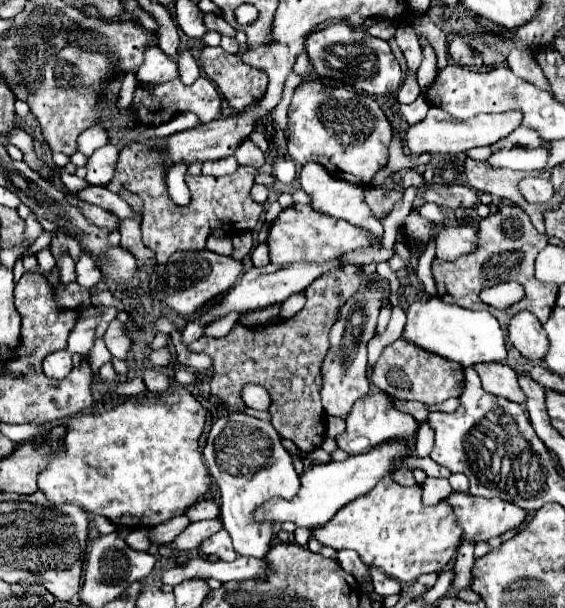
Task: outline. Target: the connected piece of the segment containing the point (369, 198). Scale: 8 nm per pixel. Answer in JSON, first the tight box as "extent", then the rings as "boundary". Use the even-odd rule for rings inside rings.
{"extent":[366,188,402,220],"boundary":[[[366,188],[366,204],[370,204],[372,212],[378,214],[378,218],[382,220],[392,206],[402,198],[402,192],[398,190],[390,190],[390,188]]]}

